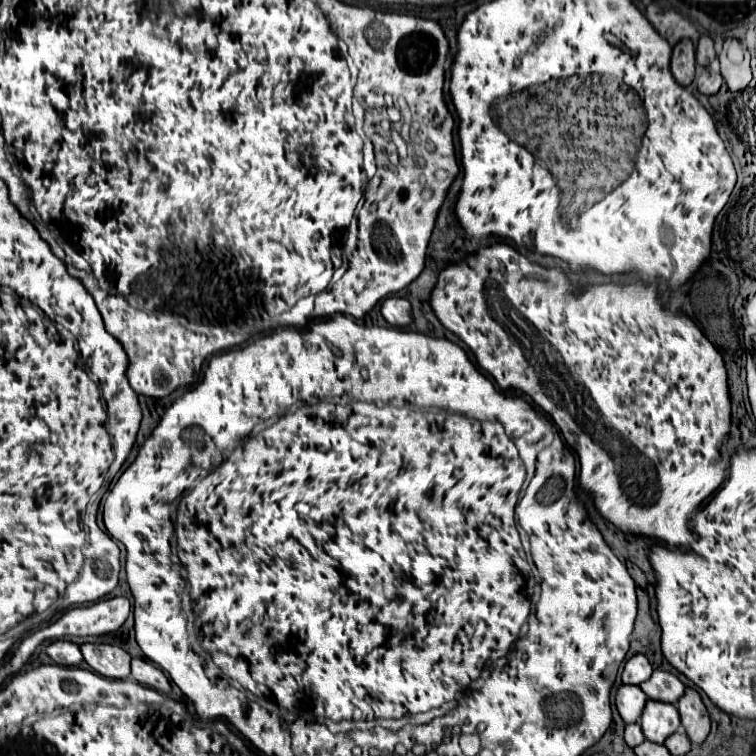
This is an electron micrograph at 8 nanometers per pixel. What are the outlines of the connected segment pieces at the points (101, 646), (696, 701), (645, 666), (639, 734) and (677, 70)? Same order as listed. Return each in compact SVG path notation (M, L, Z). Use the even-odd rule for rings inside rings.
M83 643L81 653L87 665L95 673L109 677L109 679L129 677L131 655L125 649L117 645L105 645L105 643Z
M685 689L683 697L677 701L681 723L691 739L691 743L705 741L709 733L709 713L707 707L695 689Z
M643 653L633 655L623 669L623 683L631 683L631 685L641 685L643 681L647 681L653 673L653 667L649 663L649 659Z
M631 723L625 727L625 741L629 747L637 747L641 741L643 741L643 729L639 723Z
M683 39L673 47L671 73L683 87L687 87L693 81L693 75L695 75L695 45L689 39Z

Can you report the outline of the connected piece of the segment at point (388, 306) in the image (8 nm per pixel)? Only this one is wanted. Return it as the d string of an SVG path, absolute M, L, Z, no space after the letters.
M389 297L385 299L381 313L385 317L385 321L391 327L407 327L413 319L411 319L411 305L407 299L403 297Z

